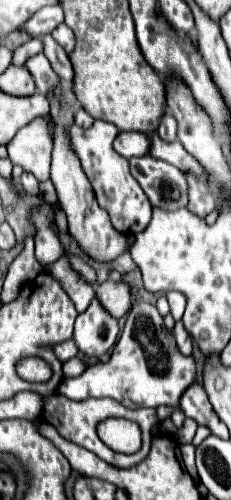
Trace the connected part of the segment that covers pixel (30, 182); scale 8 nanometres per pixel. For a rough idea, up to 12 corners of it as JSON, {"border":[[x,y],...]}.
{"border":[[23,172],[21,186],[27,194],[39,194],[39,182]]}

